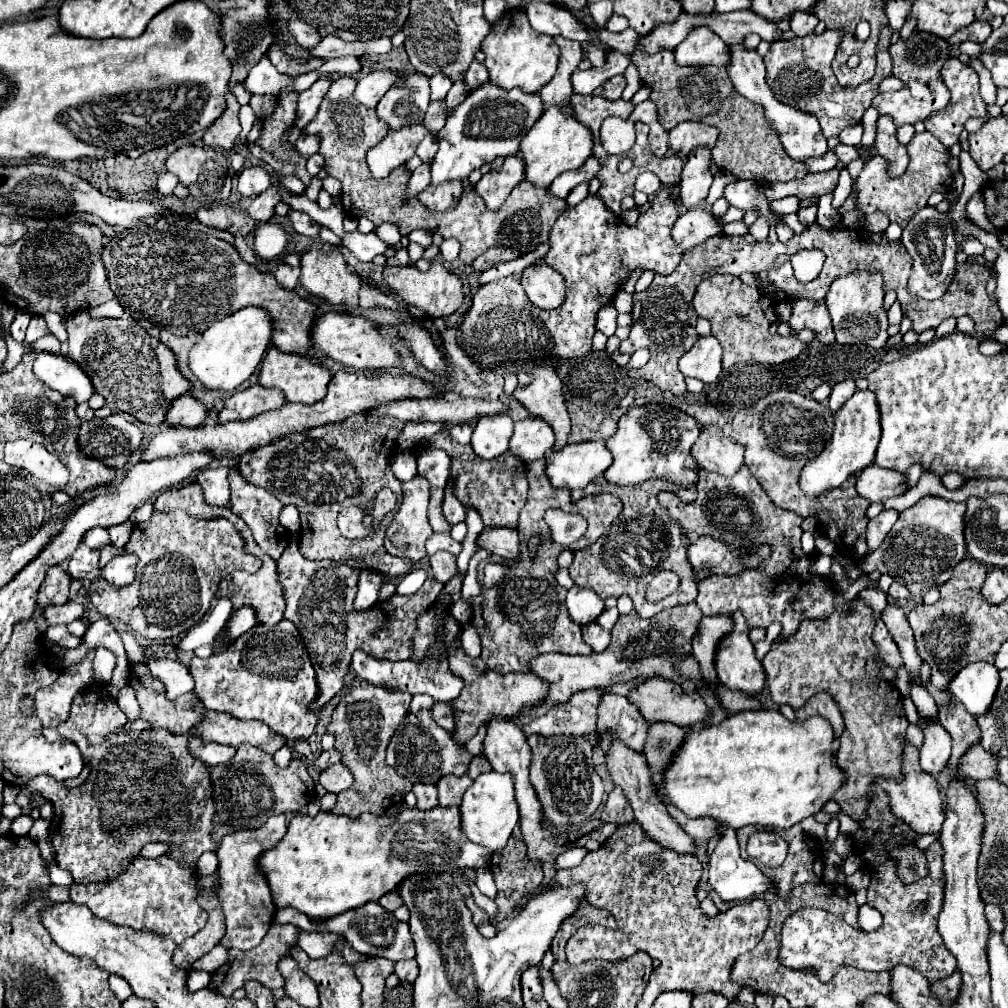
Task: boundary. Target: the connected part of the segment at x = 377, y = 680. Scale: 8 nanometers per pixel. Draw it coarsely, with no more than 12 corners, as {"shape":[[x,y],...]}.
{"shape":[[440,638],[420,664],[378,660],[356,650],[352,668],[370,684],[430,694],[450,704],[464,680],[448,666]]}

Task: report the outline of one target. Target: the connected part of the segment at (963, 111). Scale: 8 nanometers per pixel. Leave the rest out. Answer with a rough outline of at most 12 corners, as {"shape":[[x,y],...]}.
{"shape":[[958,58],[942,68],[952,94],[924,120],[944,146],[958,142],[968,118],[986,116],[978,74]]}

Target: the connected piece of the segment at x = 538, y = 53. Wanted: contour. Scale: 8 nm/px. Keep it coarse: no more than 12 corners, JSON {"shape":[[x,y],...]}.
{"shape":[[524,8],[506,10],[482,52],[496,86],[538,92],[560,58]]}

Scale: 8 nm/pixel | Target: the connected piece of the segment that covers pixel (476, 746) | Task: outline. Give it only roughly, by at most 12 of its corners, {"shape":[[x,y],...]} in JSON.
{"shape":[[486,724],[478,730],[478,736],[466,742],[466,750],[480,756]]}

